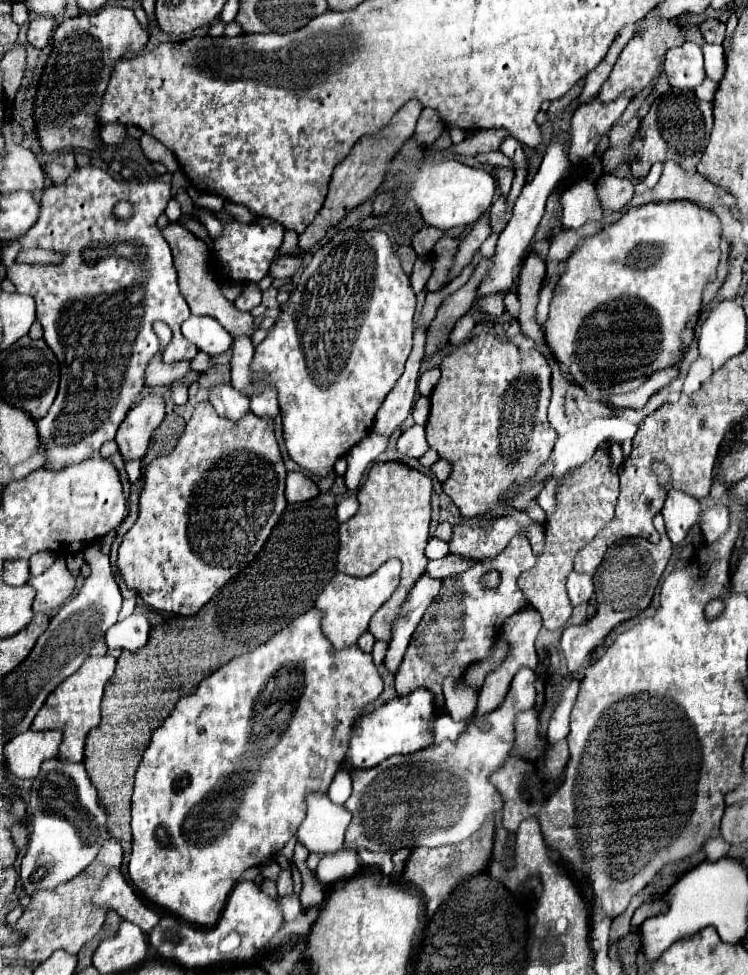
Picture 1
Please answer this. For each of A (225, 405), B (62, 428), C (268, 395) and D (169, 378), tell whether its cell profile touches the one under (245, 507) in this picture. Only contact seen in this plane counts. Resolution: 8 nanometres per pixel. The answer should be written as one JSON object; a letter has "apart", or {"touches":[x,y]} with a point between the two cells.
{"A":{"touches":[225,417]},"B":"apart","C":{"touches":[261,416]},"D":"apart"}

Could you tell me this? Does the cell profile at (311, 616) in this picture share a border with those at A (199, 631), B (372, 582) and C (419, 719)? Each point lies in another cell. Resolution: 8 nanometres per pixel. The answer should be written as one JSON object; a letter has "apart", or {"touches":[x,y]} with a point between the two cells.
{"A":{"touches":[175,706]},"B":{"touches":[325,635]},"C":{"touches":[349,737]}}

